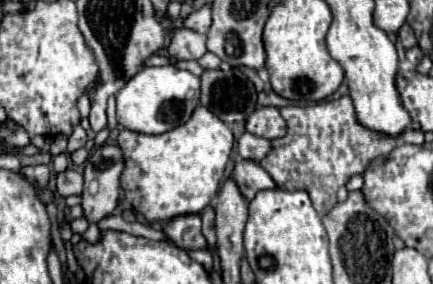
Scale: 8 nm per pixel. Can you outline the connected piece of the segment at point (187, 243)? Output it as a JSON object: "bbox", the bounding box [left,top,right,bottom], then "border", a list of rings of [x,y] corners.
{"bbox":[163,215,207,249],"border":[[[177,215],[169,219],[163,227],[163,233],[167,239],[179,247],[179,249],[203,249],[207,247],[207,241],[201,233],[201,217],[199,215]]]}

